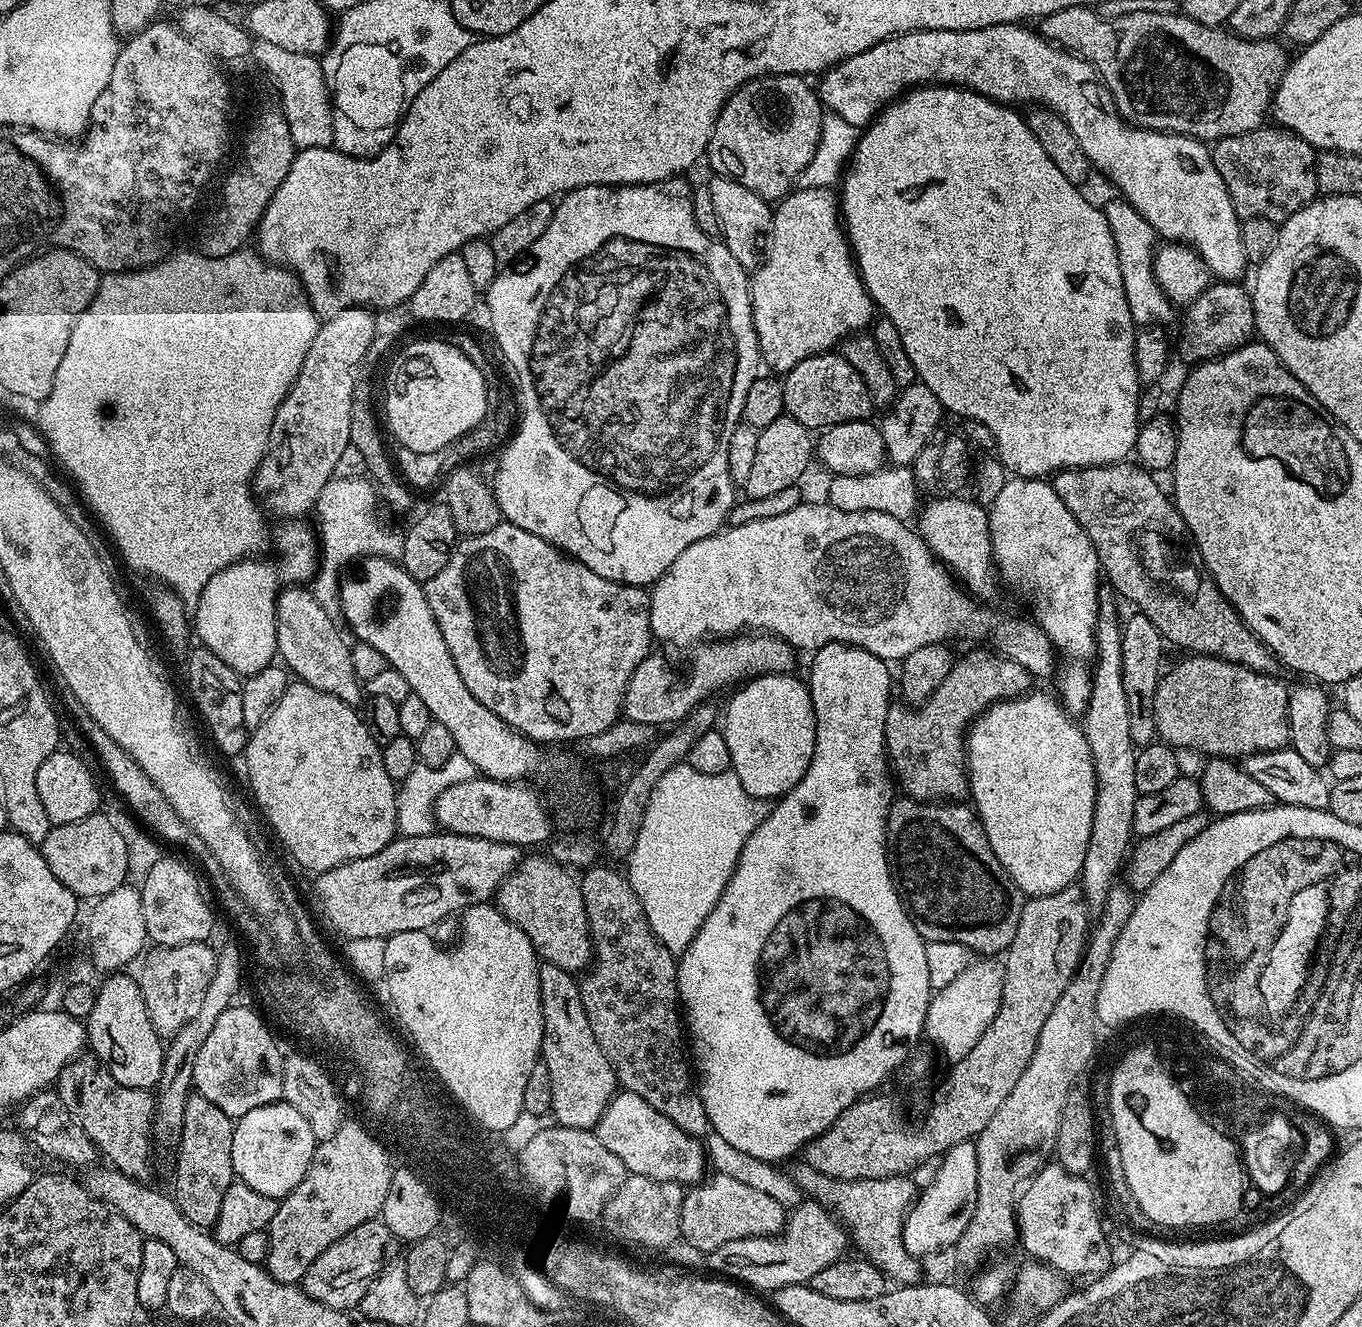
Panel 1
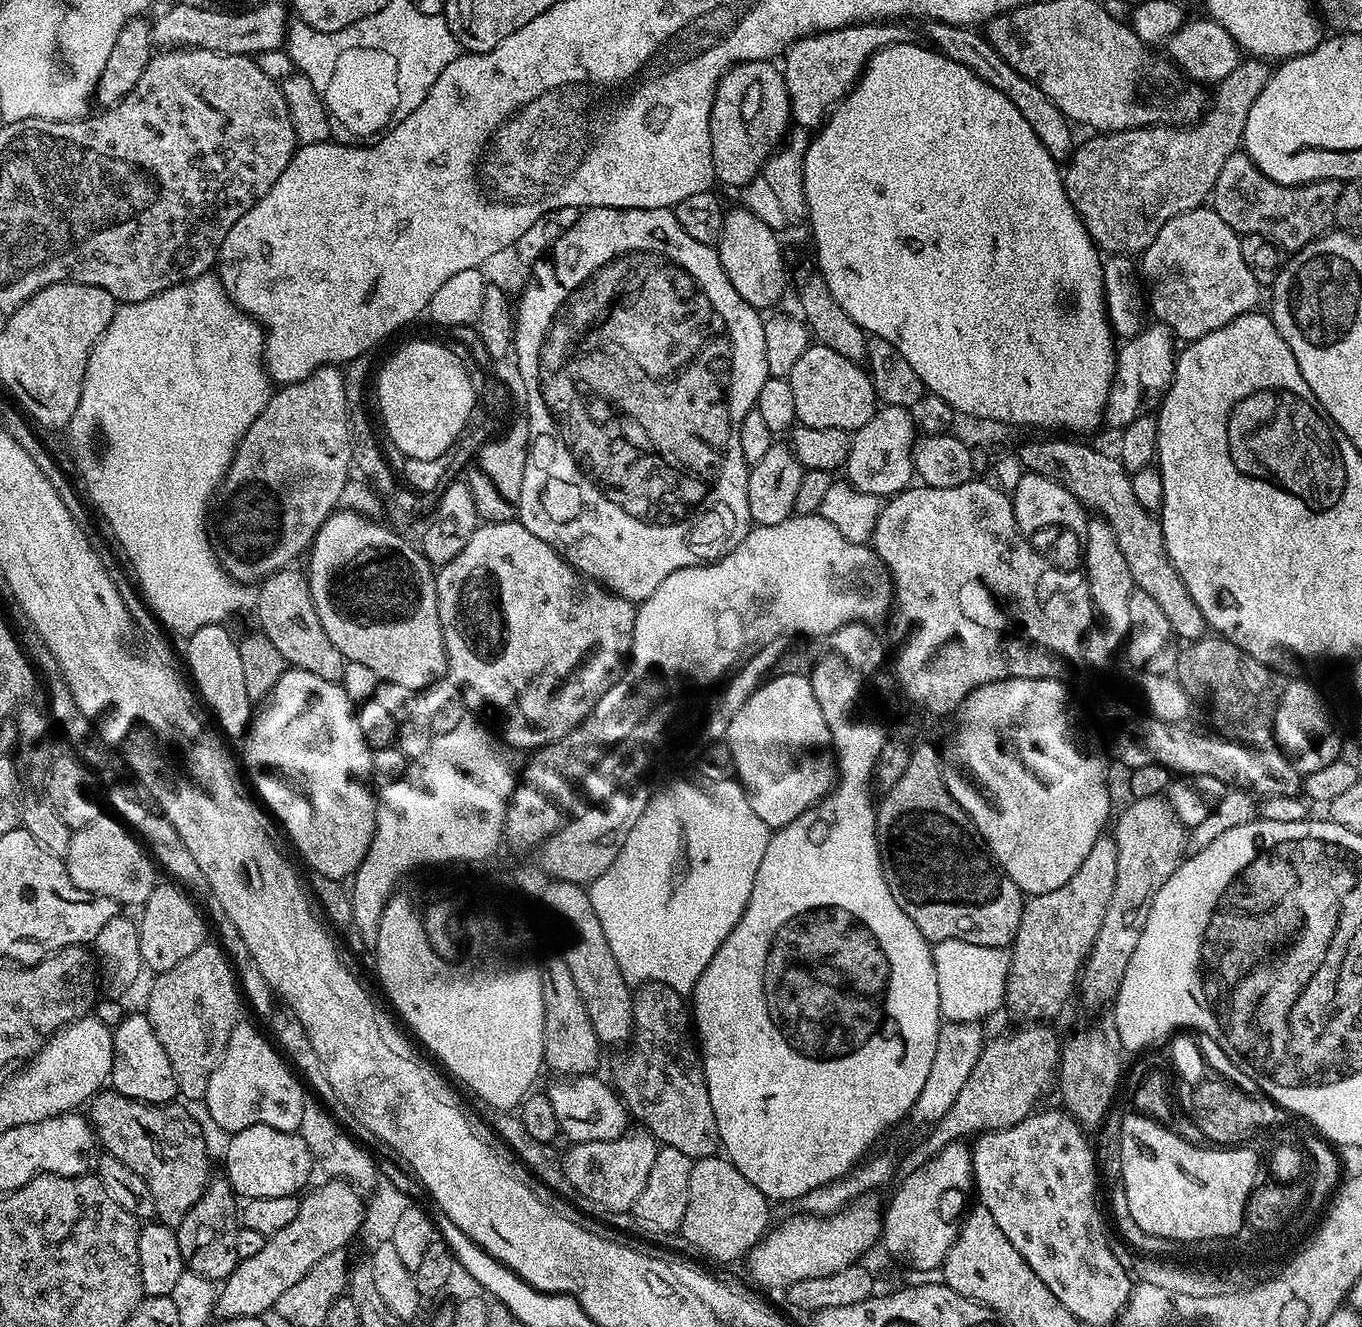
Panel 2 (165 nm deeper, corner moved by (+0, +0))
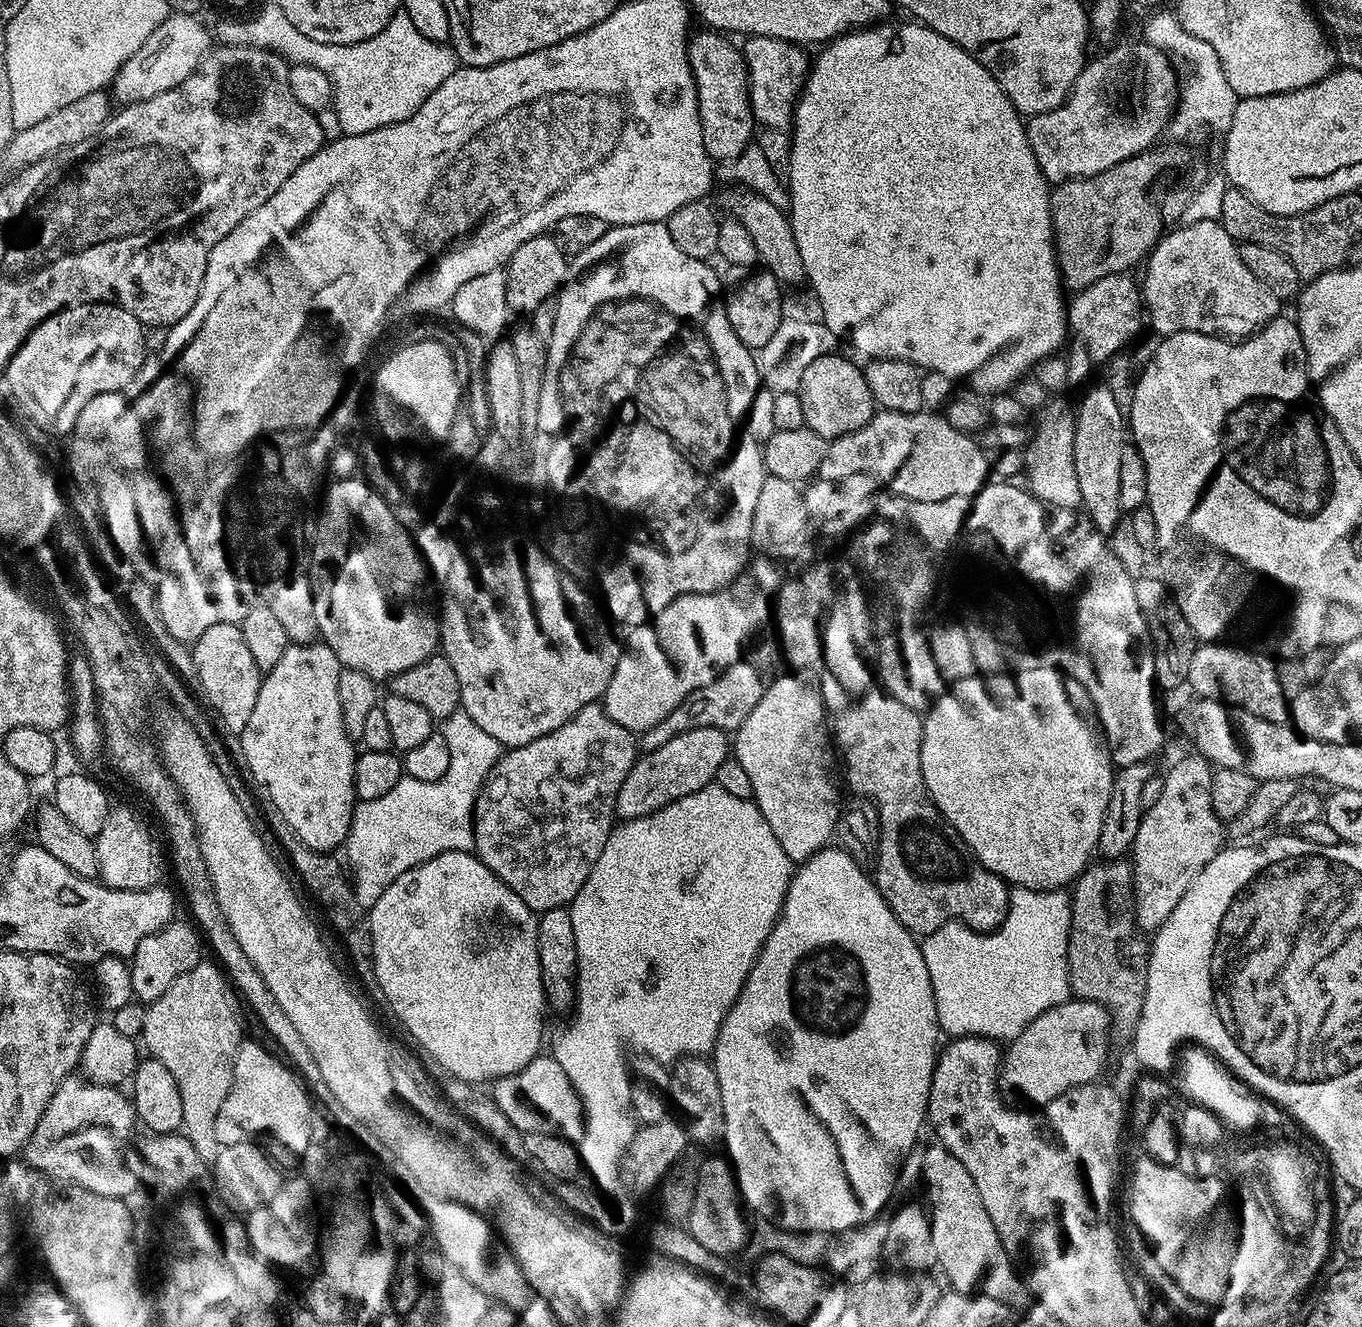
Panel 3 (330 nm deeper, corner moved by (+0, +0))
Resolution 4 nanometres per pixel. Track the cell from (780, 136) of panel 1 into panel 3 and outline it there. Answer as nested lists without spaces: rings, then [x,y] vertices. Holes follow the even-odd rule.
[[[703,30],[691,37],[688,42],[688,65],[692,68],[694,86],[698,94],[698,114],[702,122],[702,142],[706,146],[706,154],[713,162],[727,162],[738,158],[753,143],[754,133],[758,125],[752,117],[752,107],[748,97],[748,67],[744,61],[744,53],[739,47],[731,44],[727,35],[715,30]]]

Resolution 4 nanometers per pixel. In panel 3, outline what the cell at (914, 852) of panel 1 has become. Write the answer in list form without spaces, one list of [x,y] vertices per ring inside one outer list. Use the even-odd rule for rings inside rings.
[[[869,690],[835,719],[834,744],[842,757],[842,768],[844,764],[848,771],[848,784],[857,797],[871,800],[880,815],[880,850],[876,854],[874,879],[894,918],[898,918],[906,931],[920,938],[929,936],[947,920],[958,920],[975,932],[996,931],[1008,913],[1009,885],[977,862],[964,839],[948,825],[928,796],[922,778],[924,721],[921,713],[902,706],[889,692]]]

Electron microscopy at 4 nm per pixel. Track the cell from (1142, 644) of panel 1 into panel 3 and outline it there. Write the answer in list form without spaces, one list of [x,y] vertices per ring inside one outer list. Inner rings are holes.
[[[1159,575],[1139,576],[1134,579],[1134,598],[1138,598],[1138,606],[1146,618],[1146,626],[1150,638],[1157,645],[1164,644],[1167,640],[1176,640],[1174,645],[1168,644],[1165,648],[1155,649],[1154,670],[1156,671],[1156,684],[1161,689],[1176,688],[1180,683],[1185,683],[1188,675],[1188,667],[1192,665],[1192,655],[1198,646],[1196,635],[1190,630],[1186,618],[1182,618],[1182,610],[1178,610],[1176,599],[1168,590],[1168,585],[1164,583]]]

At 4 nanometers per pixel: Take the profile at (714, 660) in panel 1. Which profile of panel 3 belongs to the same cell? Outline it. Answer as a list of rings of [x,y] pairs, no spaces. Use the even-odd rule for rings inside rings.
[[[600,702],[582,706],[582,710],[578,710],[578,714],[574,714],[574,718],[570,718],[565,724],[558,726],[558,730],[554,730],[542,738],[534,738],[534,742],[530,742],[526,746],[507,749],[497,764],[492,767],[492,775],[485,780],[484,787],[480,789],[480,796],[476,799],[476,805],[472,811],[472,829],[476,843],[475,855],[480,857],[483,864],[490,866],[490,870],[494,870],[494,874],[498,874],[498,878],[502,878],[502,882],[506,882],[506,886],[510,886],[510,890],[514,890],[514,894],[518,894],[518,898],[522,898],[522,902],[526,902],[526,906],[531,912],[539,914],[571,905],[578,890],[582,890],[586,878],[590,878],[590,870],[594,870],[594,862],[598,862],[598,854],[602,854],[602,850],[606,846],[608,835],[614,827],[616,795],[622,782],[626,782],[626,774],[630,774],[630,770],[636,765],[637,759],[637,737],[630,730],[618,726],[618,722],[614,722],[614,718],[610,718],[606,714],[603,703]]]

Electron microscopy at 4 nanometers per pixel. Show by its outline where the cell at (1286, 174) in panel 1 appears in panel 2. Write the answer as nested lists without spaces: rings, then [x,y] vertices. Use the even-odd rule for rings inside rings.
[[[1237,150],[1222,162],[1218,182],[1212,187],[1210,207],[1240,236],[1262,234],[1262,238],[1291,254],[1325,235],[1336,224],[1341,187],[1339,180],[1313,180],[1311,184],[1282,186],[1266,178],[1266,174],[1254,166],[1247,152]]]

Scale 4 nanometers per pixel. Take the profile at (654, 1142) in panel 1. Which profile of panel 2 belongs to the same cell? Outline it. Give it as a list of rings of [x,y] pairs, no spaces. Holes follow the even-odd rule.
[[[599,1075],[573,1076],[571,1078],[553,1079],[553,1084],[546,1088],[550,1105],[554,1108],[554,1115],[560,1132],[568,1135],[572,1142],[584,1144],[586,1142],[602,1142],[603,1140],[619,1140],[625,1135],[624,1128],[630,1121],[630,1113],[624,1107],[624,1101],[614,1091],[611,1083],[603,1084]]]

